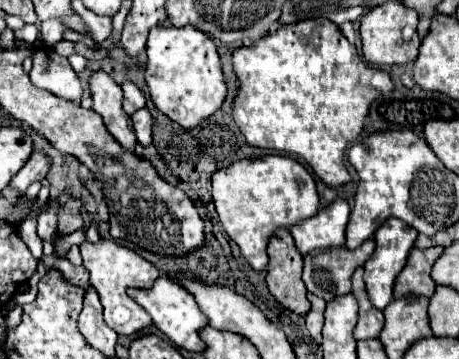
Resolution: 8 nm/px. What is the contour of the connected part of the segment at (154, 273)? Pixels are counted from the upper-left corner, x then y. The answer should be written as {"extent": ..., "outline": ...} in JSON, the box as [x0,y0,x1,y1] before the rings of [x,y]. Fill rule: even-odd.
{"extent":[79,240,159,336],"outline":[[[99,240],[97,244],[83,242],[79,248],[83,256],[83,266],[91,272],[91,286],[99,292],[101,304],[105,308],[105,324],[113,328],[117,334],[125,334],[125,336],[151,326],[153,322],[149,314],[127,296],[127,290],[129,288],[151,288],[155,280],[159,278],[159,270],[147,260],[143,260],[139,254],[135,254],[133,250],[123,248],[115,244],[113,240]]]}

